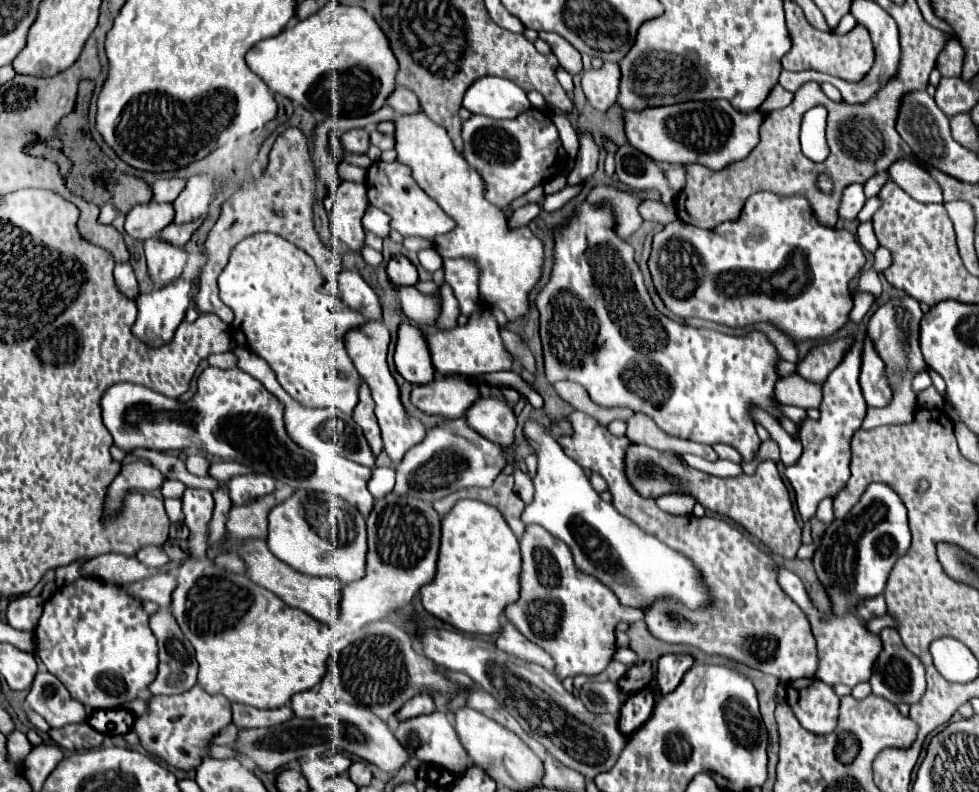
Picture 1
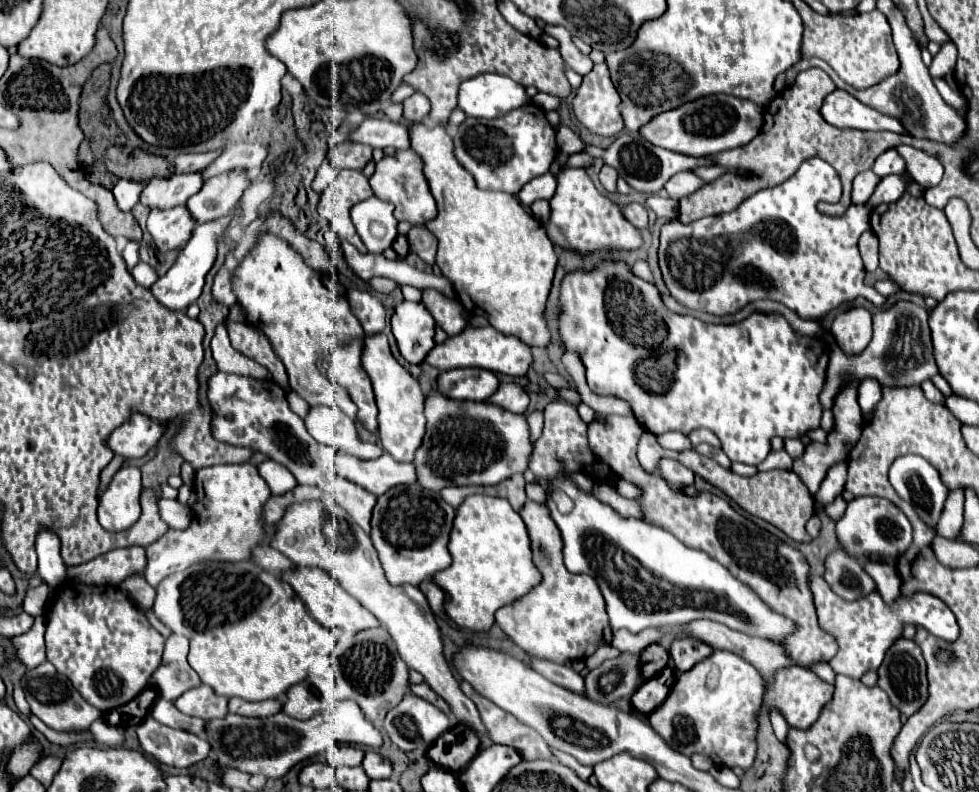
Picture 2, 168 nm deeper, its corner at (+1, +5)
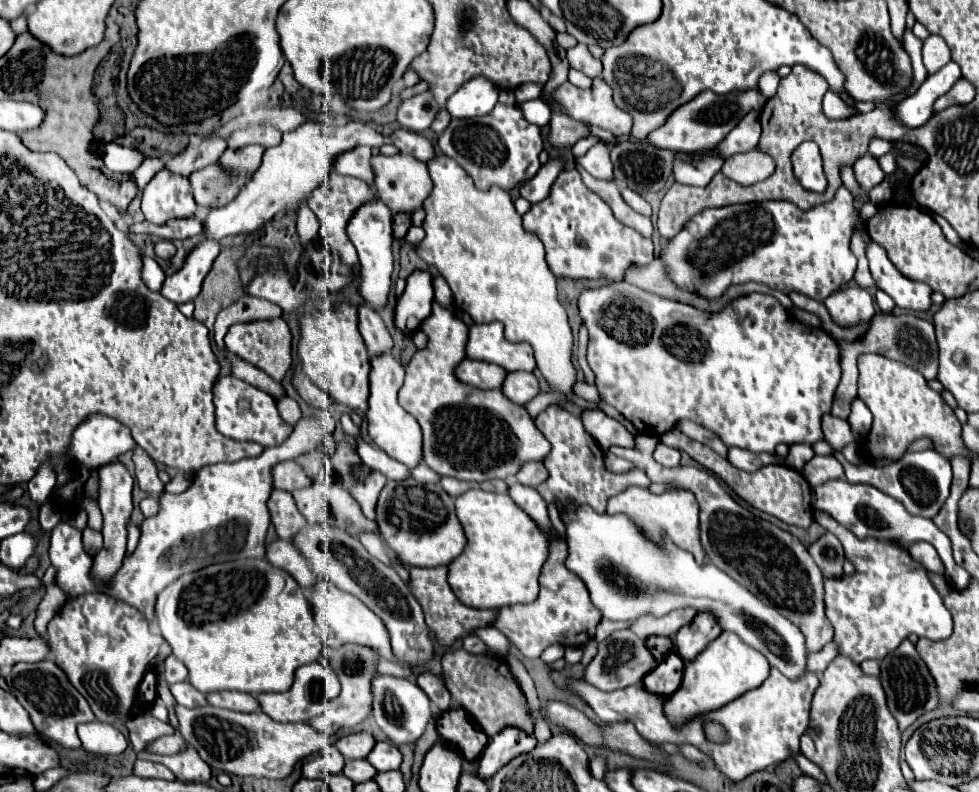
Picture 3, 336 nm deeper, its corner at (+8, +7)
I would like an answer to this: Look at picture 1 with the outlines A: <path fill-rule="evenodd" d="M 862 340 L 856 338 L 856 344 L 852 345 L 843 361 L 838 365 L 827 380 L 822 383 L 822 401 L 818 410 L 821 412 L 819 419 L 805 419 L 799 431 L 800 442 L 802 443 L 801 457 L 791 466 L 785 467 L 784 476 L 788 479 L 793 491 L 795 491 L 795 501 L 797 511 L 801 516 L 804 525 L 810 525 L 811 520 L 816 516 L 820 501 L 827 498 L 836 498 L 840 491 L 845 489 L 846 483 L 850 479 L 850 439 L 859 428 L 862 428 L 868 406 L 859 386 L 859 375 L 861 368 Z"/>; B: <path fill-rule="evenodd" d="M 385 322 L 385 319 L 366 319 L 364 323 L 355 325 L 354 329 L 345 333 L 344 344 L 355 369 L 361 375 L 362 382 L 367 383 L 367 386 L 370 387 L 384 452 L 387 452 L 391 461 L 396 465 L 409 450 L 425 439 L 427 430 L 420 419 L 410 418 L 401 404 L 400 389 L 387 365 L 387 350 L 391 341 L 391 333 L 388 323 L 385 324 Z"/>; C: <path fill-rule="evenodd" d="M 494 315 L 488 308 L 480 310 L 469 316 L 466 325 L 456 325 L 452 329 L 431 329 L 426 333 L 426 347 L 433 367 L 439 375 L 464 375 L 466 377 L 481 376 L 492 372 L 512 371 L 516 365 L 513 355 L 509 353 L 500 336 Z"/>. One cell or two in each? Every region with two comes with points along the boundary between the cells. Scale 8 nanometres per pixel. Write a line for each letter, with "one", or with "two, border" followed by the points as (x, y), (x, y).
A: one
B: one
C: one

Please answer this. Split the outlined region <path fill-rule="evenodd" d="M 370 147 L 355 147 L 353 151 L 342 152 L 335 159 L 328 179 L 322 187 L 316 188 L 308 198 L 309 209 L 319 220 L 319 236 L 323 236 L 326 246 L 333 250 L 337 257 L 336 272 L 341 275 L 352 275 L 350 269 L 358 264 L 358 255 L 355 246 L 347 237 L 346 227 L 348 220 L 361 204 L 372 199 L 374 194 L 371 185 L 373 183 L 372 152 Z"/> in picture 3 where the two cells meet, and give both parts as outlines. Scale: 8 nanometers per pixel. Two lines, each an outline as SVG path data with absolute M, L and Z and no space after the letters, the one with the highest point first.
M355 147L353 151L342 152L335 159L332 171L344 176L355 176L366 184L372 185L372 152L370 147Z
M330 171L328 179L322 187L316 188L312 195L308 198L309 209L317 216L319 220L319 236L323 236L326 246L333 250L337 257L335 264L336 272L341 275L352 275L350 269L358 264L358 255L355 246L347 237L346 227L348 220L352 219L352 214L361 204L372 199L374 194L371 185L366 184L355 176L344 176Z

